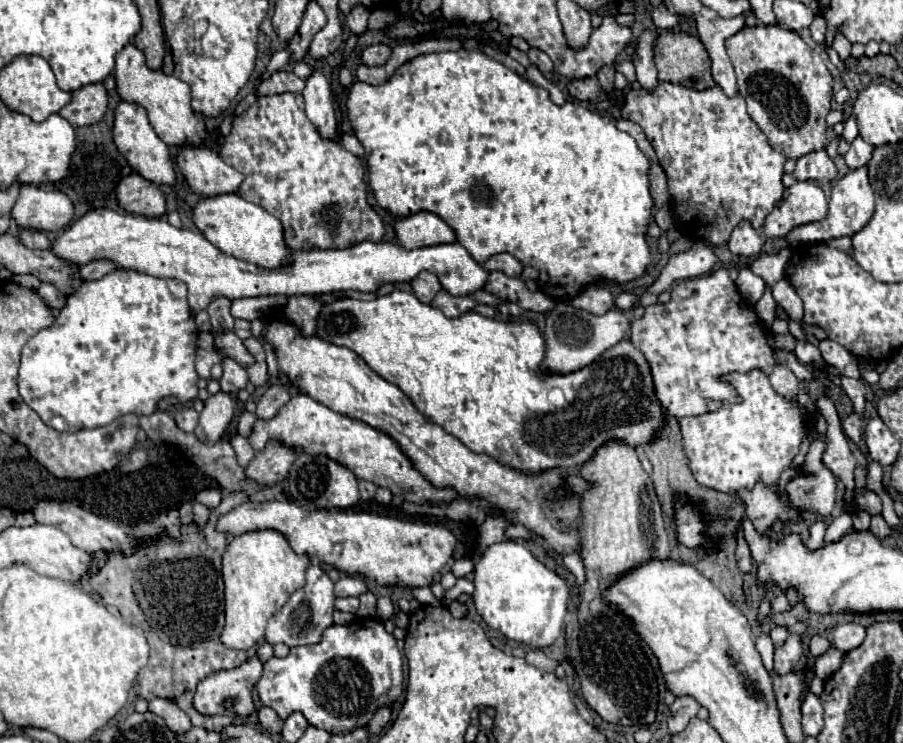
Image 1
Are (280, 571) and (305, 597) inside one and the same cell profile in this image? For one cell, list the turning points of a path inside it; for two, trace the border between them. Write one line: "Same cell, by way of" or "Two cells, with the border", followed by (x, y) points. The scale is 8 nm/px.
Two cells, with the border (263, 643), (264, 632), (268, 622), (284, 606), (288, 598), (296, 590), (306, 585), (306, 570), (313, 563)

